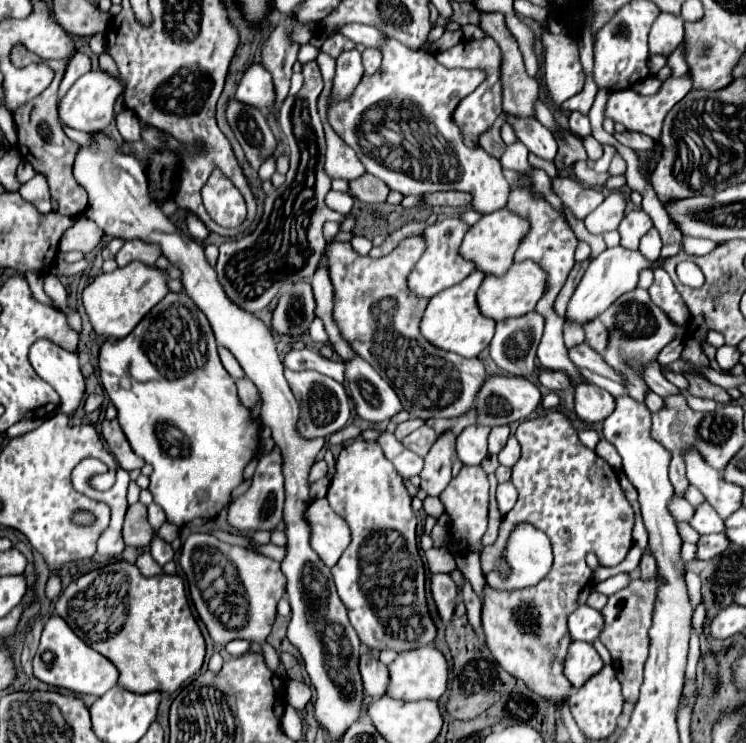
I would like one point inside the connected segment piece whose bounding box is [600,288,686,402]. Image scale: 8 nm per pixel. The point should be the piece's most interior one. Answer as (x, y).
(638, 329)

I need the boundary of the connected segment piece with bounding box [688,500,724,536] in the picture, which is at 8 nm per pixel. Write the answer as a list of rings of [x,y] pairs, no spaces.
[[[704,500],[700,506],[696,506],[694,518],[688,520],[688,524],[698,532],[698,534],[712,534],[712,532],[722,532],[724,522],[722,518],[714,512],[714,508]]]

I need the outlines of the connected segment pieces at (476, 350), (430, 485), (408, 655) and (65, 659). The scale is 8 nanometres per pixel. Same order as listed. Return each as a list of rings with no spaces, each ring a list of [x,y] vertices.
[[[474,270],[466,280],[462,280],[460,284],[456,284],[452,288],[442,290],[428,302],[426,312],[420,320],[420,332],[426,340],[430,340],[430,344],[434,344],[436,348],[442,348],[446,352],[460,354],[464,358],[476,358],[490,344],[496,322],[490,318],[484,318],[476,304],[476,290],[478,290],[482,278],[484,278],[484,274],[480,270]]]
[[[448,430],[438,436],[434,448],[424,458],[420,488],[426,494],[440,494],[452,478],[452,460],[456,456],[456,436]]]
[[[434,646],[426,648],[414,648],[410,652],[402,652],[396,656],[396,660],[388,666],[390,672],[390,684],[386,690],[386,696],[404,700],[404,702],[414,702],[414,700],[438,700],[446,692],[448,684],[448,664],[446,658],[442,656],[440,650]]]
[[[52,614],[50,620],[44,624],[32,667],[33,675],[38,680],[50,686],[72,690],[76,694],[102,696],[104,692],[108,692],[112,686],[118,684],[118,670],[114,668],[114,664],[96,650],[92,650],[90,646],[86,646],[58,614]]]

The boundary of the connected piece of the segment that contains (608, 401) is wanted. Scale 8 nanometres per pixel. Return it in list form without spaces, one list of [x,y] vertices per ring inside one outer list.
[[[580,384],[576,388],[576,416],[580,422],[596,424],[614,412],[614,396],[594,384]]]

